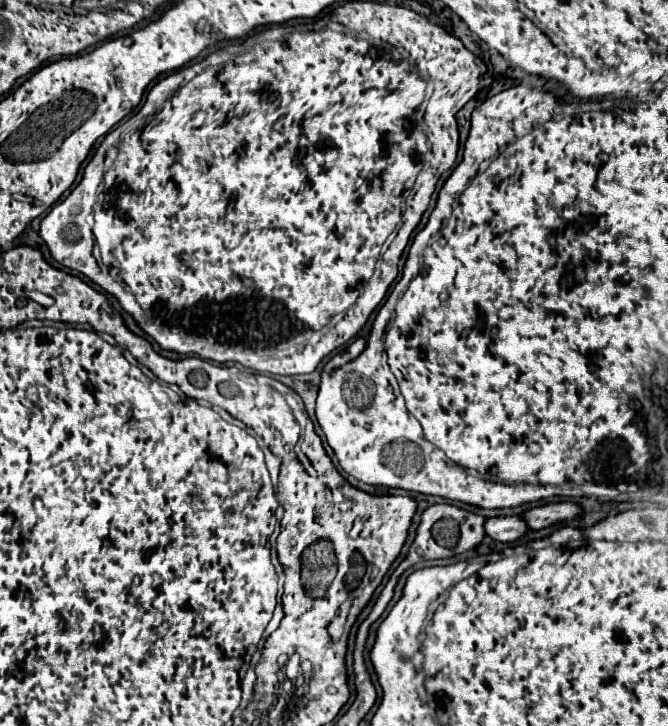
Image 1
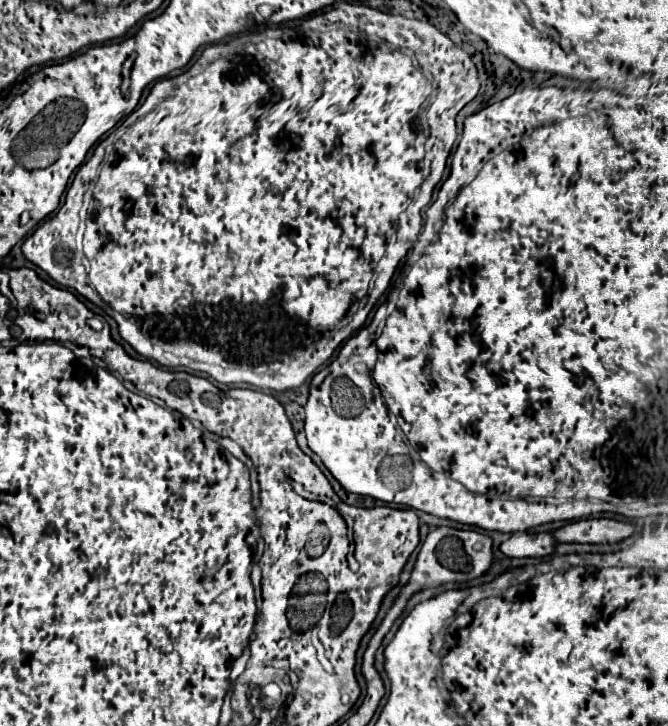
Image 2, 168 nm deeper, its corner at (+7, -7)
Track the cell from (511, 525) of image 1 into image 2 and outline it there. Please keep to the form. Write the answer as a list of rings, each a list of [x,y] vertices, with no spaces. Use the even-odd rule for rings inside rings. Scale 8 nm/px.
[[[516,532],[500,544],[500,550],[510,558],[536,558],[552,554],[554,540],[546,532]]]

